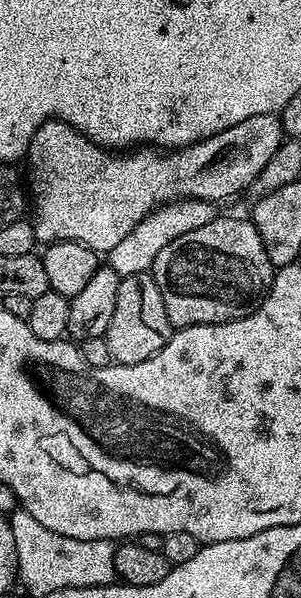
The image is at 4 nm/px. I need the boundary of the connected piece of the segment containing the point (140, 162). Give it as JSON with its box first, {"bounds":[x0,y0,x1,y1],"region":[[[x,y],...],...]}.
{"bounds":[27,114,285,254],"region":[[[255,114],[255,118],[243,118],[243,122],[238,122],[236,126],[187,148],[162,150],[156,146],[138,146],[132,150],[110,150],[100,148],[67,122],[48,120],[39,126],[39,130],[35,130],[27,153],[27,192],[31,197],[31,212],[33,208],[31,223],[35,238],[45,246],[70,240],[85,244],[98,254],[107,254],[160,205],[184,199],[218,202],[244,193],[259,170],[271,162],[275,150],[279,150],[285,139],[280,115]]]}

